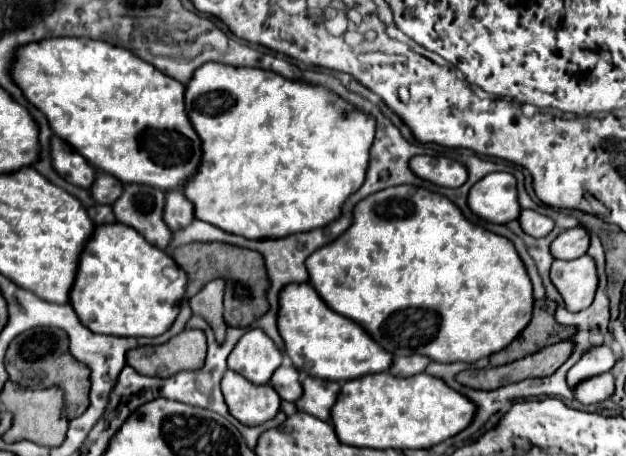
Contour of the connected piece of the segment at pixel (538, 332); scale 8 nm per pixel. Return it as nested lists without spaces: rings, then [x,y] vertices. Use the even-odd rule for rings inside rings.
[[[539,299],[533,303],[533,317],[521,335],[509,343],[505,349],[489,357],[491,365],[505,365],[509,361],[521,359],[545,345],[553,345],[569,339],[575,333],[575,327],[563,327],[555,321],[555,303],[549,299]]]

